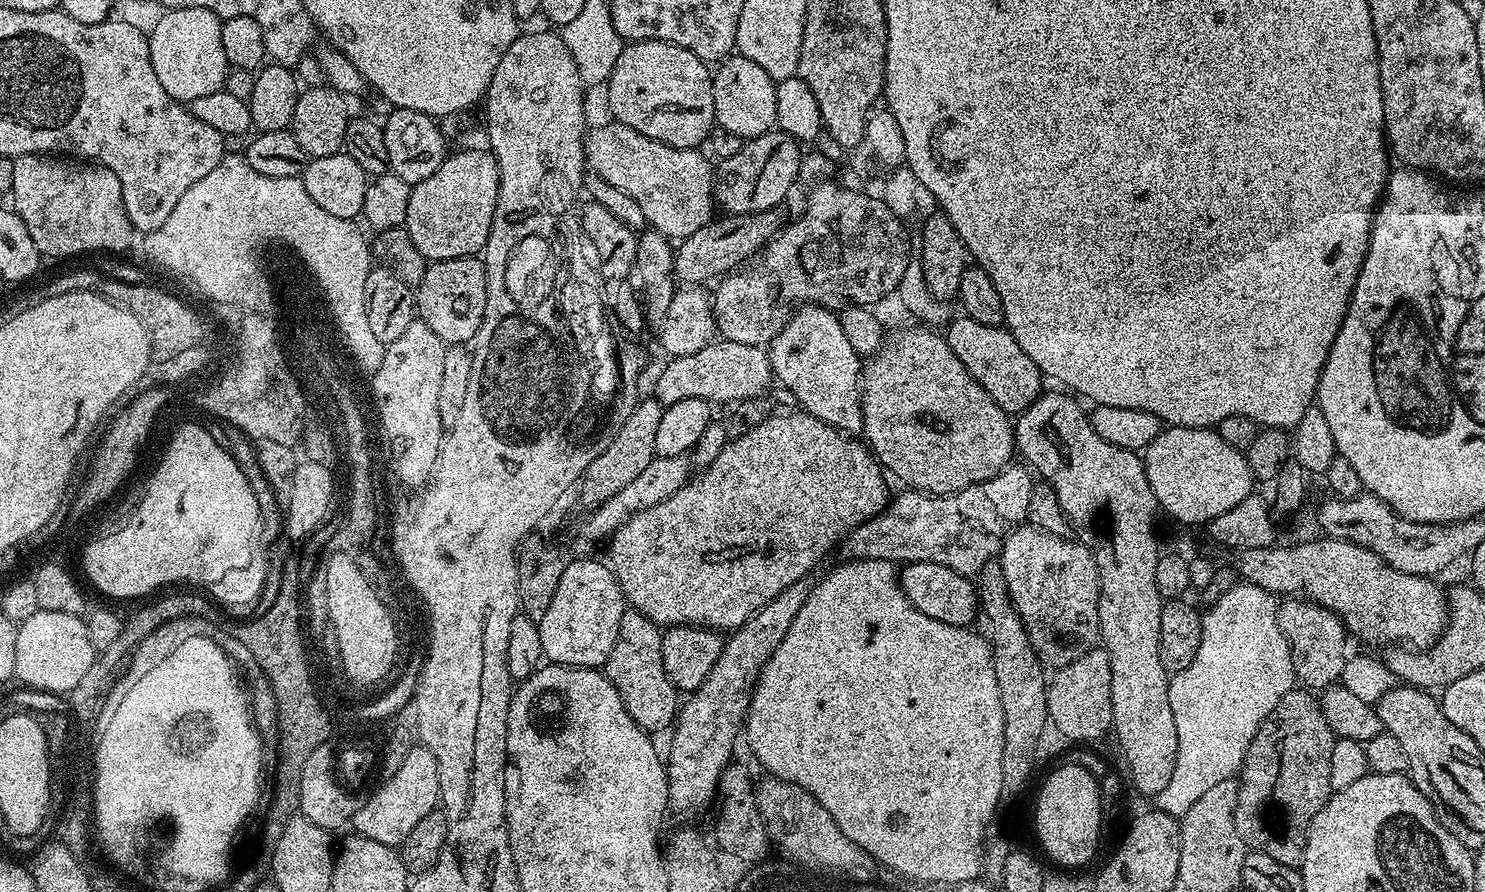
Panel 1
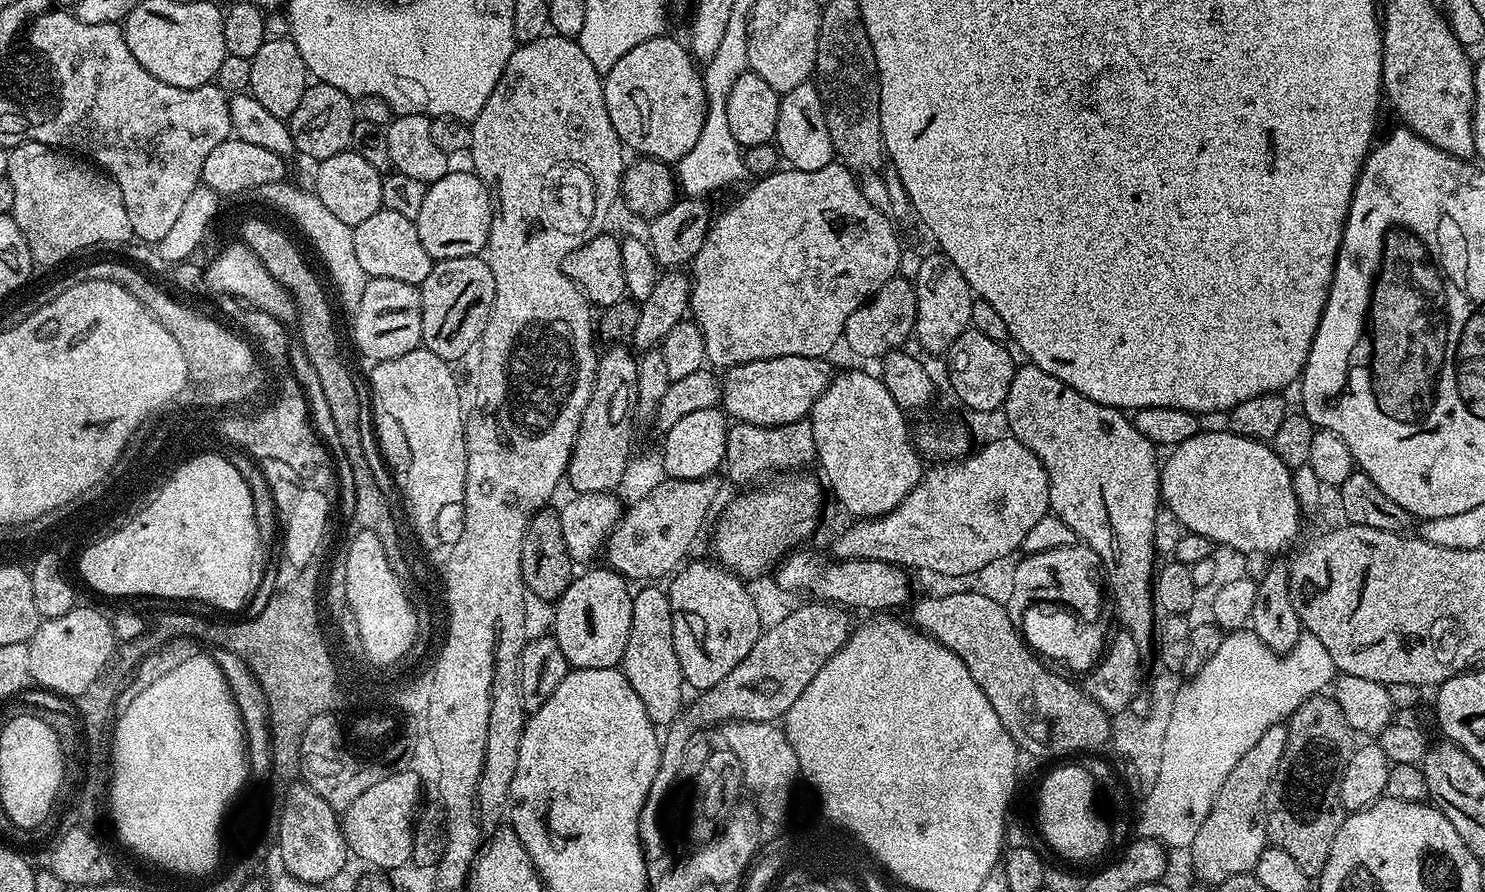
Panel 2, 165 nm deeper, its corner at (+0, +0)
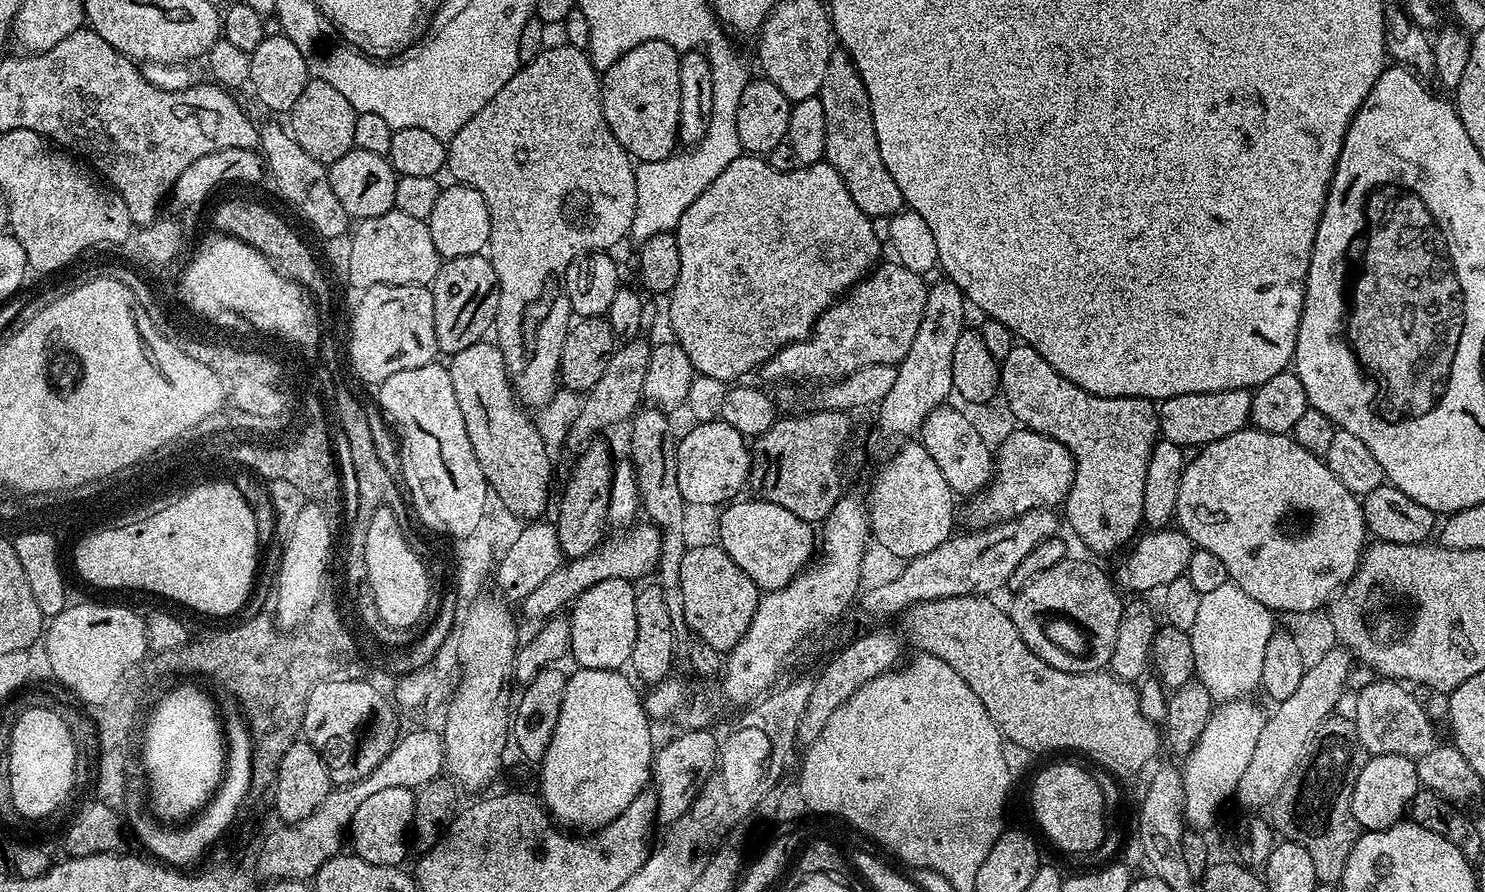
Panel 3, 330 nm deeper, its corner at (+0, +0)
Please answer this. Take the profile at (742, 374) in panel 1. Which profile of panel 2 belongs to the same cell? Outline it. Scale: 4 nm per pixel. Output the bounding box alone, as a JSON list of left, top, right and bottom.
[722,356,830,426]

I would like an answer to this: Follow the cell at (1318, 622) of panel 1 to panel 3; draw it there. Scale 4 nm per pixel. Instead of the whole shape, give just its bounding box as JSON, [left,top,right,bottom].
[1352,678,1437,758]

